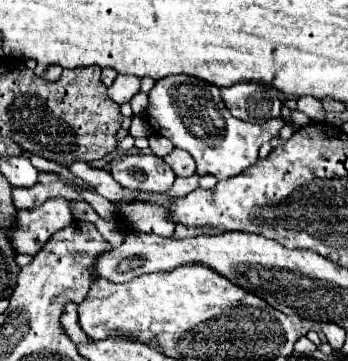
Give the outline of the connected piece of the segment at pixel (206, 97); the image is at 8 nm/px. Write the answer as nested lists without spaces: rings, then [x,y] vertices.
[[[168,76],[156,82],[150,90],[150,104],[146,120],[152,130],[192,154],[196,162],[196,176],[212,174],[218,180],[232,178],[244,172],[258,160],[258,148],[270,142],[284,126],[282,118],[266,120],[262,126],[234,118],[222,102],[220,88],[192,76]]]

